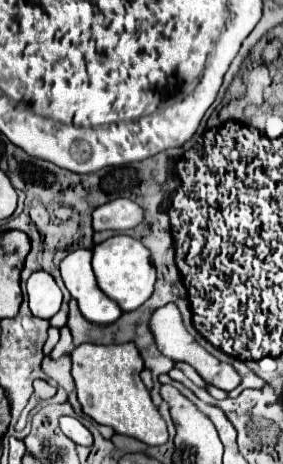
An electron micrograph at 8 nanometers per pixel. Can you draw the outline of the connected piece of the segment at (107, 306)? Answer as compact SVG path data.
M91 250L71 252L61 262L61 276L71 296L79 302L81 314L89 322L111 324L123 314L119 304L101 292L91 268Z

